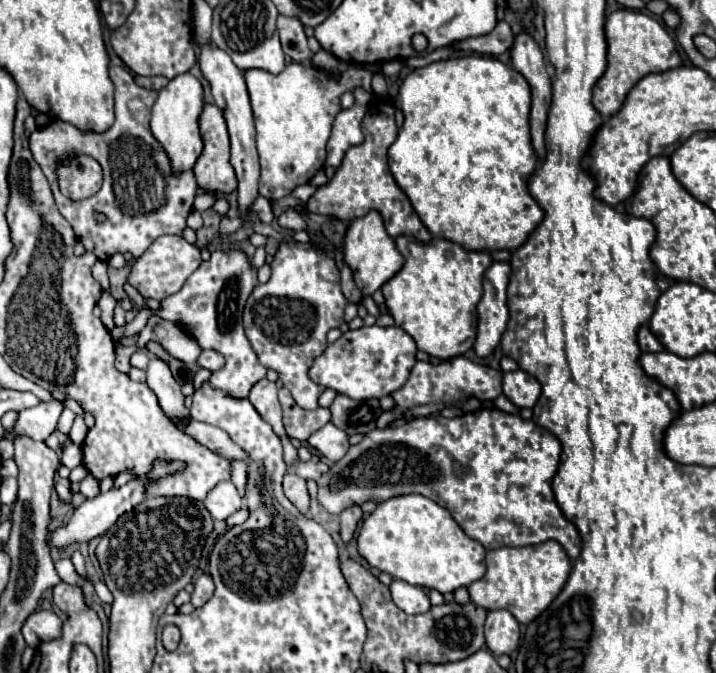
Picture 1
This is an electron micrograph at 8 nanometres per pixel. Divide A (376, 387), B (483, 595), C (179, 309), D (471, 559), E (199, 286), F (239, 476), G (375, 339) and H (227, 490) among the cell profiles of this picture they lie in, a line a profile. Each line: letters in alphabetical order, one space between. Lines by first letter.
A G
B
C E
D
F
H

